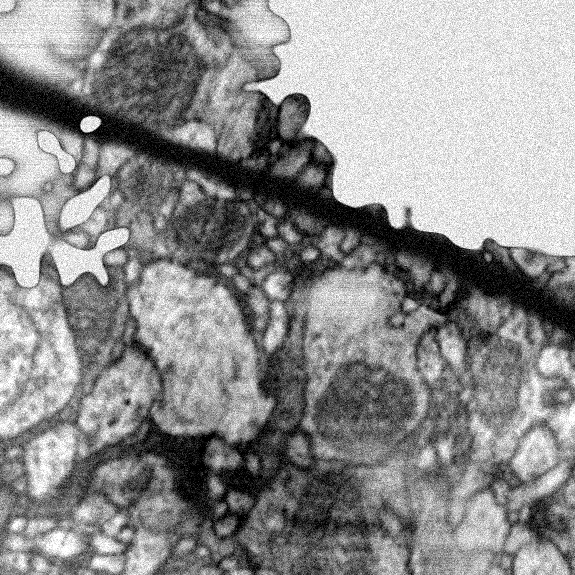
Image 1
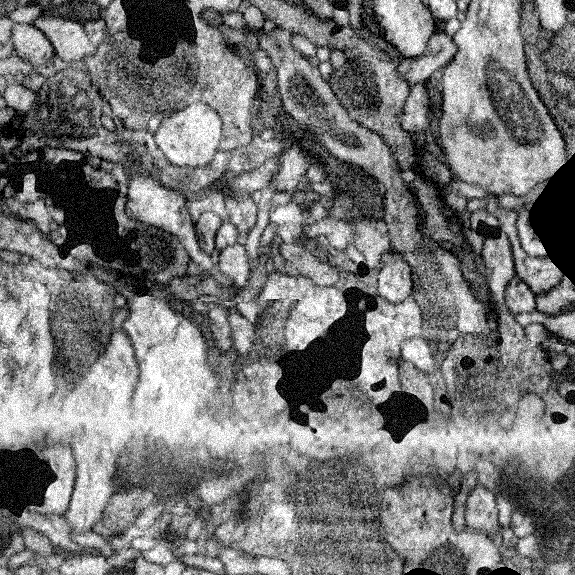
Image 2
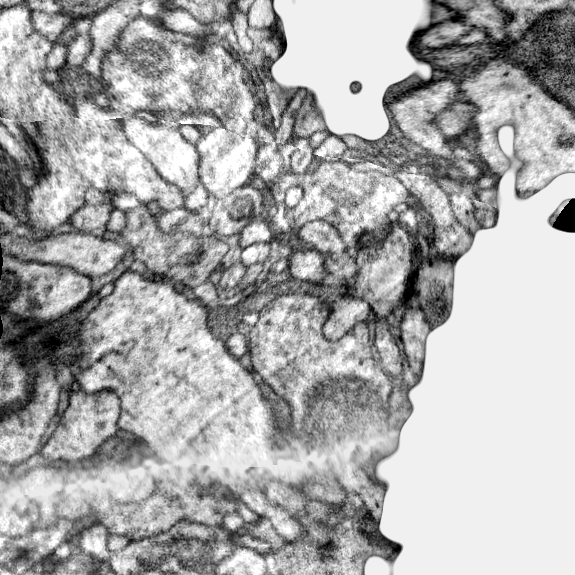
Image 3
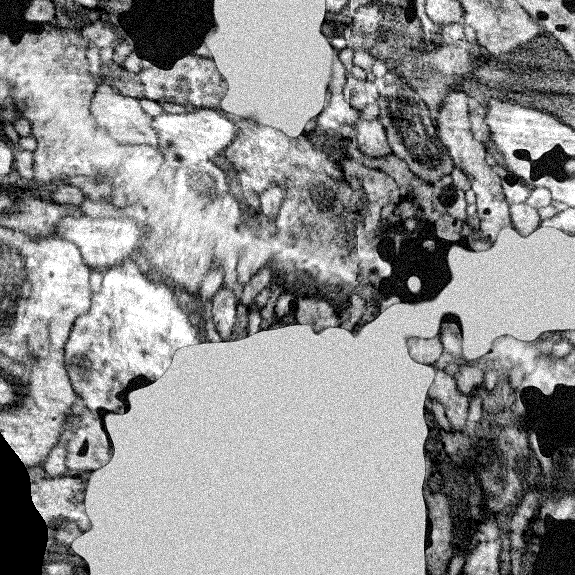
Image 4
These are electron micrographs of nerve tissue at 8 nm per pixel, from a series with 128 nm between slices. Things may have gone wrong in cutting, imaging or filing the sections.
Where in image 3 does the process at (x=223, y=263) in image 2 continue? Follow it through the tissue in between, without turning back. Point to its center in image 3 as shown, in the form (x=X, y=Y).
(x=252, y=255)

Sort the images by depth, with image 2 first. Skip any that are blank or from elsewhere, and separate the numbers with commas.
2, 1, 3, 4

